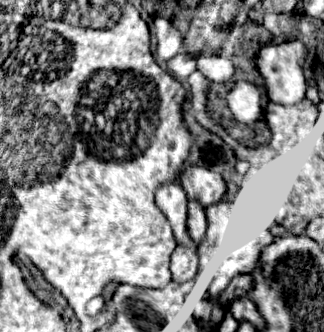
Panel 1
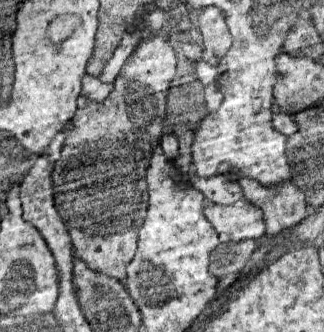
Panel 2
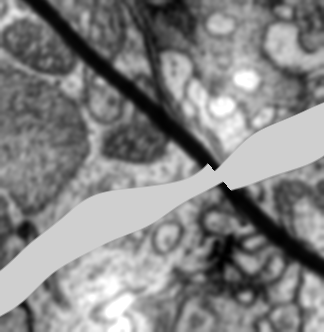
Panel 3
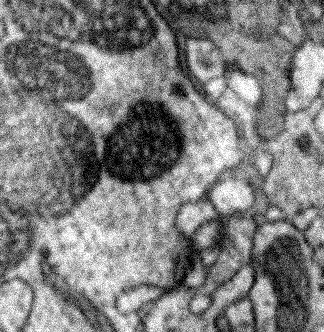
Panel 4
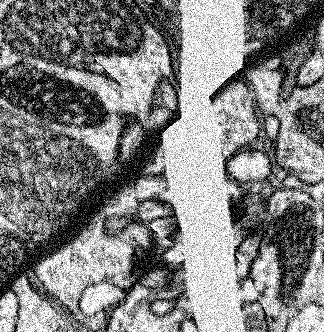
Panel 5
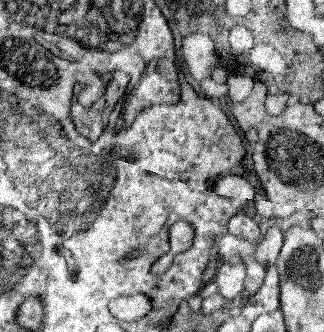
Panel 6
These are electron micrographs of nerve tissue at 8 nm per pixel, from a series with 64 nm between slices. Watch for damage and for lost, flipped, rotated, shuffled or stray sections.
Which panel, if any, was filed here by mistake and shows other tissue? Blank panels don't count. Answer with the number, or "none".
2

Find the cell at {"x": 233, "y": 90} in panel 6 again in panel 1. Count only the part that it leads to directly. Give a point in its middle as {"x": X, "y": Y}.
{"x": 217, "y": 70}

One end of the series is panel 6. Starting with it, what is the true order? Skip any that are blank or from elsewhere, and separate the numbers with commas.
6, 3, 5, 4, 1

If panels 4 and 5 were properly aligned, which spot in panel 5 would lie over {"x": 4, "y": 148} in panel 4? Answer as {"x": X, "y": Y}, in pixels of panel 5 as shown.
{"x": 9, "y": 176}

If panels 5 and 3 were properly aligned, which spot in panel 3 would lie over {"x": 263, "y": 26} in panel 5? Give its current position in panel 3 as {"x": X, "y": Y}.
{"x": 176, "y": 33}

